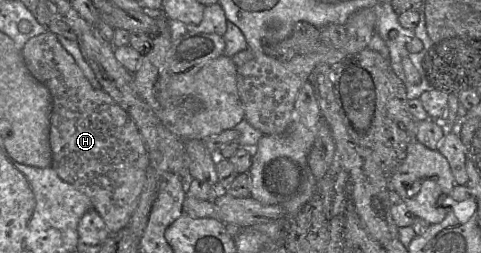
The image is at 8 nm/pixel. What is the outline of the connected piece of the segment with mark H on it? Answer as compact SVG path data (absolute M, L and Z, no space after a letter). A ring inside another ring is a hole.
M47 30L30 38L22 50L24 63L30 74L47 87L52 97L49 143L52 151L52 167L58 176L89 197L94 209L104 220L111 236L125 228L147 182L151 167L149 153L138 127L131 116L102 89L94 89L84 73L58 41L58 36Z

